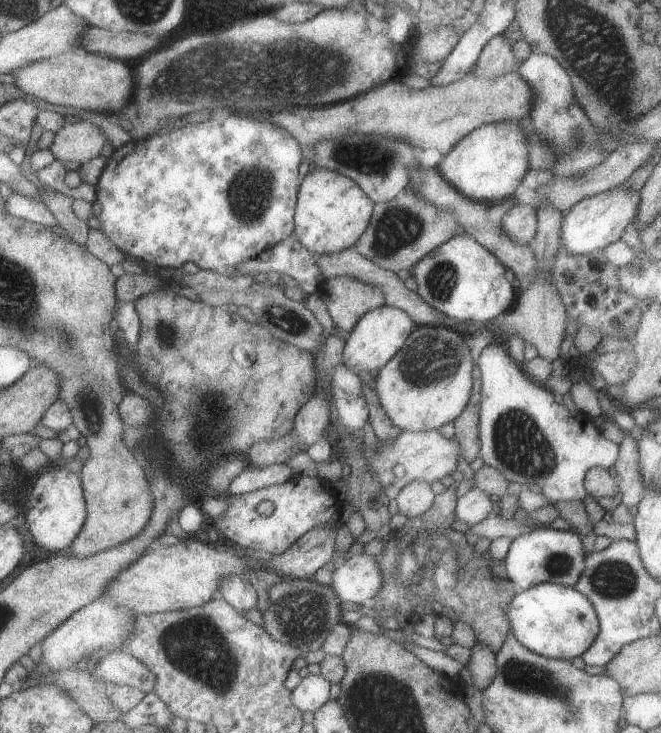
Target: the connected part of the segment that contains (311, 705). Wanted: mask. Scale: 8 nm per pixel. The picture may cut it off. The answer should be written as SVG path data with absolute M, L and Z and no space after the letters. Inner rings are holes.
M310 674L303 678L301 684L293 691L293 701L303 713L310 711L315 714L331 701L331 684L321 674Z

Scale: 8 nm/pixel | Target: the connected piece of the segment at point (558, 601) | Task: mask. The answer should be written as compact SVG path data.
M542 583L519 590L507 610L515 638L529 650L553 660L571 661L589 649L600 633L595 608L583 594L572 587Z

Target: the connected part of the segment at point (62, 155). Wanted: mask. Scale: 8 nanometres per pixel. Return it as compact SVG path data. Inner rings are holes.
M87 120L63 126L54 136L50 146L52 158L83 165L97 157L107 144L107 134L99 126Z

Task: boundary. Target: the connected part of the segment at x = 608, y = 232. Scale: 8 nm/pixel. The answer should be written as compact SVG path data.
M617 187L579 200L563 215L559 228L561 242L558 250L579 256L602 250L608 244L619 241L627 224L633 220L635 212L638 212L637 204L639 204L639 191Z

